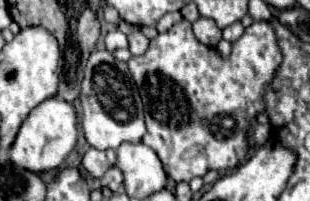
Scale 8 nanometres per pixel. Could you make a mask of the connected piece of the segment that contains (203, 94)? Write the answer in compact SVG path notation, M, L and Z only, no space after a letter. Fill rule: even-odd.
M182 20L182 22L174 24L168 32L158 34L158 36L150 42L150 48L148 48L146 54L142 54L142 56L132 56L132 58L128 60L130 74L132 74L132 78L134 78L134 82L136 82L136 86L138 86L138 92L140 92L142 102L144 102L146 134L144 134L142 142L148 144L148 146L158 154L158 158L160 158L162 164L164 164L166 174L168 174L172 180L176 180L176 182L190 182L194 176L204 176L208 170L234 170L240 162L246 160L248 150L250 150L250 142L252 142L250 130L252 130L252 126L256 124L256 116L264 112L264 88L268 88L268 80L272 80L272 76L276 76L276 68L280 68L280 60L282 60L282 56L280 56L278 44L276 44L276 32L274 32L274 28L272 28L270 22L254 22L252 26L248 26L248 28L244 30L244 34L232 44L230 56L224 58L216 48L210 48L210 46L206 46L206 44L202 44L202 42L196 40L196 36L194 36L194 32L192 32L192 24L188 24L188 20Z

